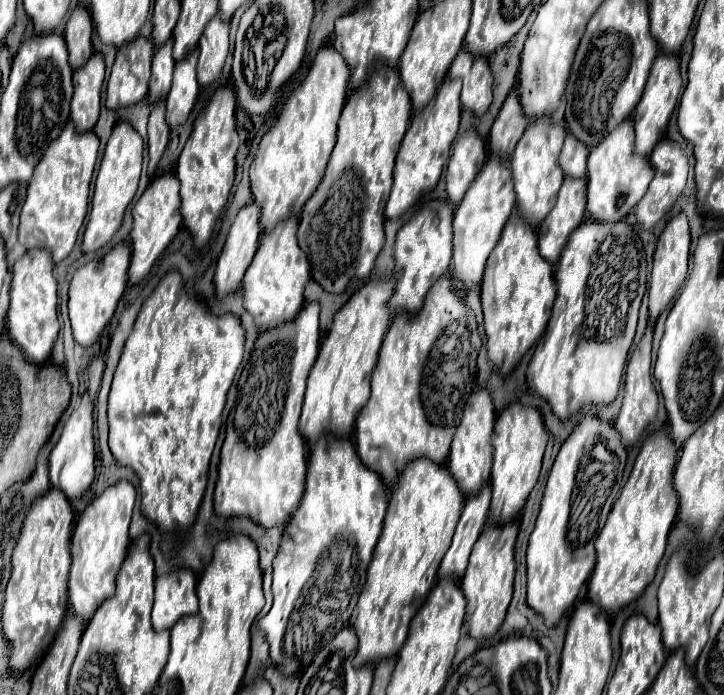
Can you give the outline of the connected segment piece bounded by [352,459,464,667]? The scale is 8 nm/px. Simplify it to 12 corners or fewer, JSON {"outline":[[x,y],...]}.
{"outline":[[408,463],[356,603],[356,667],[394,657],[464,495]]}

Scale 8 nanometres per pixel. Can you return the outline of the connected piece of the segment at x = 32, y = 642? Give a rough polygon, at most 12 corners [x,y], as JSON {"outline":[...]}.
{"outline":[[32,503],[12,553],[10,669],[48,651],[68,609],[72,509]]}

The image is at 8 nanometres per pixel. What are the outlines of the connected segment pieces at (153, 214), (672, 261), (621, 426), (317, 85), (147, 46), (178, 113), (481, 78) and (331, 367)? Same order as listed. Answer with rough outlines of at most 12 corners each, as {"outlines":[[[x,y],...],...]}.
{"outlines":[[[154,177],[132,209],[130,283],[180,229],[180,183]],[[684,213],[658,237],[650,275],[656,321],[686,281],[690,231]],[[652,321],[630,355],[614,427],[634,445],[656,417]],[[320,47],[250,165],[264,231],[322,181],[348,65]],[[154,43],[118,49],[106,85],[108,109],[146,97]],[[198,49],[176,63],[168,125],[182,125],[198,97]],[[476,57],[462,83],[462,105],[484,115],[492,103],[492,71]],[[392,277],[334,315],[300,433],[348,437],[390,327]]]}

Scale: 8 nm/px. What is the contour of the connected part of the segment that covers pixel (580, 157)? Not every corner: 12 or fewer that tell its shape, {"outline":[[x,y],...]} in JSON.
{"outline":[[566,135],[560,167],[566,177],[586,177],[588,147]]}

